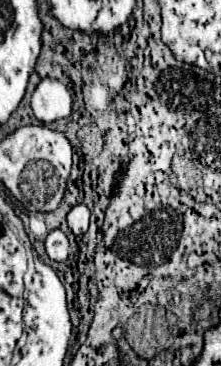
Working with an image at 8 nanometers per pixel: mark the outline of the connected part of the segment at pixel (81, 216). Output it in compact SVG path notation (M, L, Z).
M77 204L67 214L67 226L75 236L81 236L89 228L89 208L85 204Z

